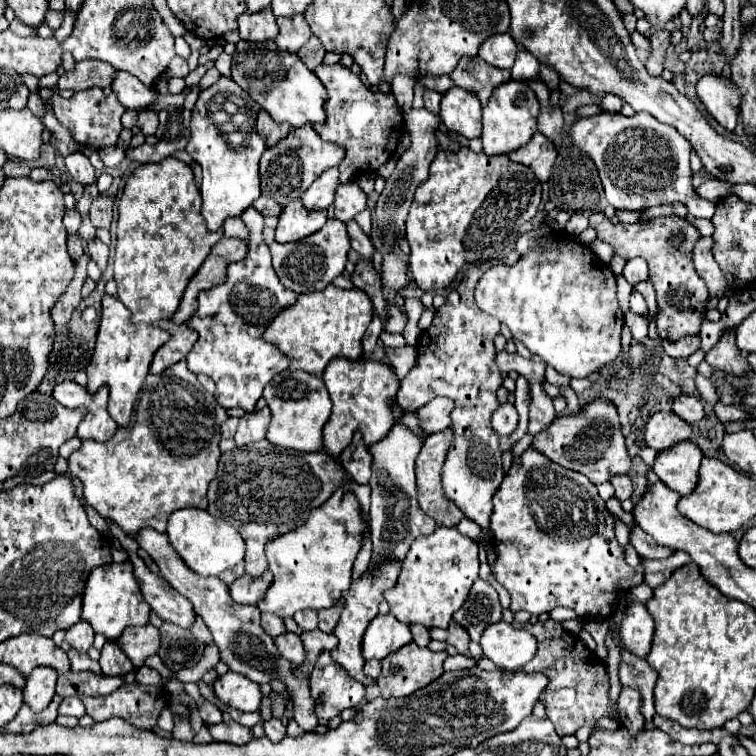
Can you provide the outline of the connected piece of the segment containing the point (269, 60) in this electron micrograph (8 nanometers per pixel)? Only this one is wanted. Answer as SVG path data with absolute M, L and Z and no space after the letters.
M239 40L231 62L231 78L247 90L275 122L289 122L293 128L299 128L303 124L321 124L325 120L325 86L321 86L319 78L299 60L297 54L279 50L273 40Z

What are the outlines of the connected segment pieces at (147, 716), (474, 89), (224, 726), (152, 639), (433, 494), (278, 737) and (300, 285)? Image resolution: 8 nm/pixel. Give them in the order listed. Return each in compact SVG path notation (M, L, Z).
M139 682L125 684L107 696L81 696L81 700L95 722L119 716L143 730L153 730L161 710L169 706L163 686L145 686Z
M465 56L465 58L461 58L461 62L457 62L455 70L451 72L451 80L457 86L475 94L479 98L481 106L485 106L493 88L511 80L511 74L509 74L509 70L497 70L497 68L489 66L479 56L473 56L473 58Z
M231 720L231 722L221 722L217 726L209 726L211 736L217 742L229 742L229 744L245 744L253 740L253 734L247 726L241 726L239 722Z
M151 624L143 626L143 628L129 628L129 630L125 630L125 634L121 634L117 644L129 656L133 666L139 668L145 664L145 660L149 656L159 652L161 634L159 634L159 628L155 628Z
M443 430L443 432L437 432L437 434L429 434L423 442L423 448L417 456L417 488L419 488L419 506L421 510L431 516L435 520L437 526L447 526L447 528L453 528L459 524L459 520L465 516L443 492L443 486L441 486L441 468L445 464L445 458L447 458L447 452L451 448L451 442L453 442L453 430Z
M279 718L267 720L267 722L263 724L263 728L265 728L265 736L267 736L269 740L273 740L273 742L281 742L281 740L287 736L287 728L285 728L285 724L283 724Z
M327 220L327 224L311 234L309 238L303 238L301 242L289 242L289 244L279 244L273 242L271 256L273 256L273 268L279 276L279 280L291 288L297 294L303 292L313 292L313 290L323 290L327 284L333 282L333 278L341 276L347 264L347 254L349 254L349 232L347 224L341 220Z

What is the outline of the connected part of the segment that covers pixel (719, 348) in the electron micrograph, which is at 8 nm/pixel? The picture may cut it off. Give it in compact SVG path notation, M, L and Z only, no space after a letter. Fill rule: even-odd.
M735 328L731 330L725 330L717 342L717 346L713 346L707 356L705 356L707 364L723 370L723 372L729 372L729 374L735 374L735 376L741 376L745 370L749 370L751 366L747 364L747 360L739 354L739 348L735 344Z

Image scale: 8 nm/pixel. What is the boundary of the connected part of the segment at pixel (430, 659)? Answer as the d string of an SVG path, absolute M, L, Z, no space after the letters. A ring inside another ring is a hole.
M415 642L399 648L381 660L381 674L377 686L383 698L403 698L443 674L447 652L431 652L419 648Z

